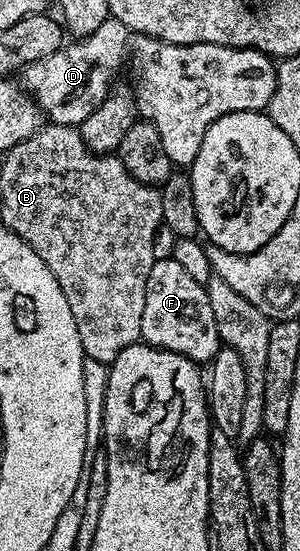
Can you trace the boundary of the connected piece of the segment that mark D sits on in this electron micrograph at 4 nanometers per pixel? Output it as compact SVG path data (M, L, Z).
M110 17L86 39L77 39L70 47L69 44L63 45L58 51L51 53L51 57L43 57L43 61L35 61L24 68L24 90L29 92L42 116L50 124L62 129L80 128L81 123L87 121L93 110L111 94L109 82L112 81L113 74L120 69L121 62L125 59L125 51L132 47L133 67L137 70L137 114L144 122L155 125L159 138L163 140L163 150L167 157L171 157L173 164L181 169L192 168L207 129L211 129L211 125L219 121L219 117L240 111L264 112L271 101L271 93L275 93L277 88L277 68L274 60L262 51L254 51L251 47L224 47L210 43L163 43L159 39L150 39L148 35L137 35L134 38L129 27L123 25L123 21Z

